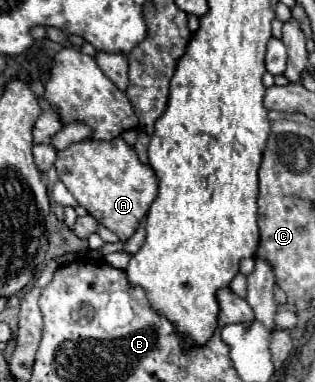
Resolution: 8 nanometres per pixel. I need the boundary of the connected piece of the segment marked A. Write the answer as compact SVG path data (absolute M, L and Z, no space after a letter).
M121 138L115 142L75 142L57 152L55 168L59 180L75 196L75 200L101 224L113 230L121 240L133 236L139 220L149 210L157 194L157 178L151 166L141 164L131 146Z

